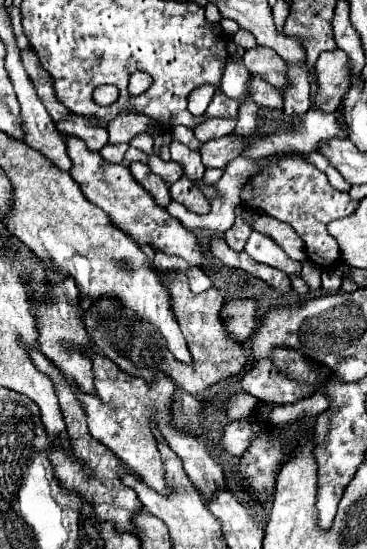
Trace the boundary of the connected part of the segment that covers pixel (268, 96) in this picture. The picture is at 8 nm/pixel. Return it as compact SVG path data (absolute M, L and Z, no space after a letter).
M250 74L250 82L248 82L248 94L262 108L282 110L282 106L284 106L282 92L278 92L274 86L270 86L264 78L252 76L252 74Z

